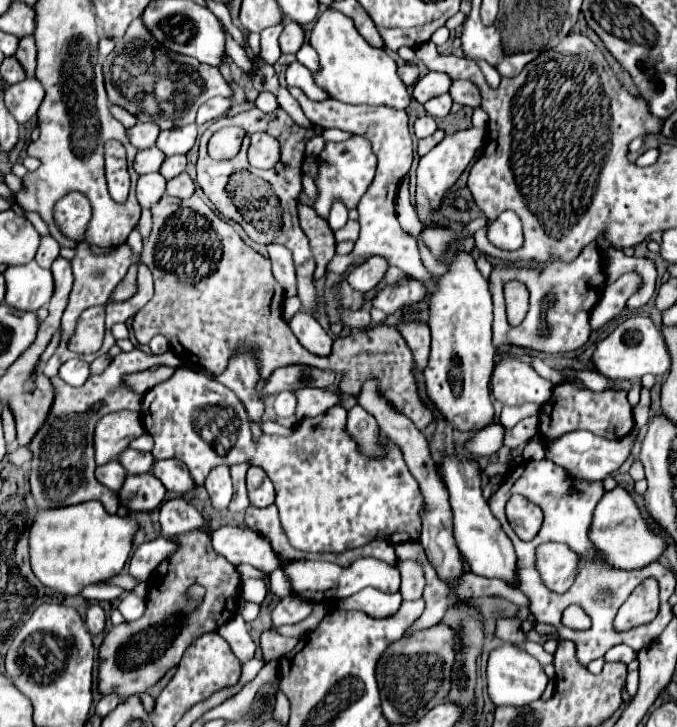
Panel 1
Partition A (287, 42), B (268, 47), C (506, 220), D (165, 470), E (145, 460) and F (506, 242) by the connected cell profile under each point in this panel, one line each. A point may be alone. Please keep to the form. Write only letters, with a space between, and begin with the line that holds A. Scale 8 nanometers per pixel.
A
B
C F
D
E

